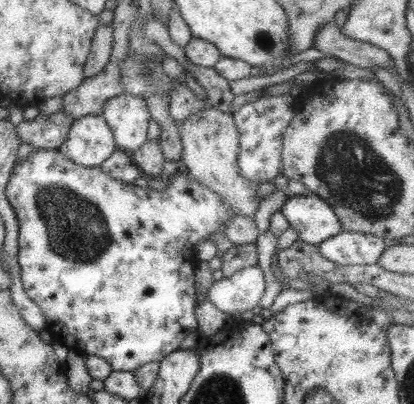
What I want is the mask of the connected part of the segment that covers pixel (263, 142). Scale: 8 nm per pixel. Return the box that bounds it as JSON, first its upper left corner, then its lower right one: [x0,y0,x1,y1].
[233,93,294,185]

